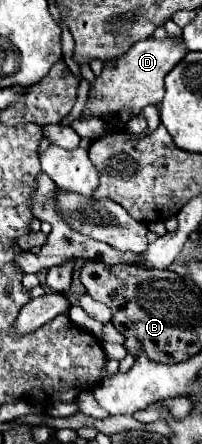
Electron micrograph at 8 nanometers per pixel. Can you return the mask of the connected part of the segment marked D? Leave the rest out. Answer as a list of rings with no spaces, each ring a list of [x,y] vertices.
[[[170,36],[166,40],[146,38],[134,42],[126,54],[108,60],[102,74],[96,76],[96,80],[90,84],[82,118],[106,118],[110,114],[120,114],[122,110],[126,110],[130,116],[138,116],[144,106],[156,106],[164,98],[164,76],[182,60],[184,54],[184,42],[176,42]]]

